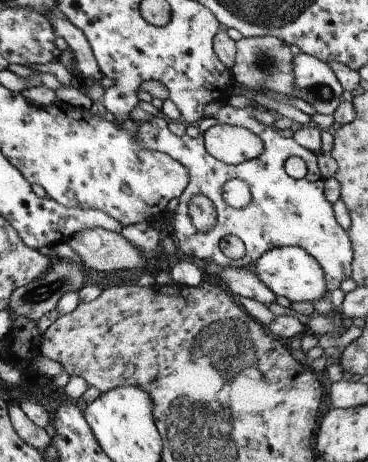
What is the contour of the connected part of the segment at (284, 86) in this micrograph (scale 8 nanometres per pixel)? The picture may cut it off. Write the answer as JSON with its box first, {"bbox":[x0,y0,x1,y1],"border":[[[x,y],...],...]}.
{"bbox":[230,36,296,97],"border":[[[273,36],[242,37],[235,42],[235,45],[237,48],[235,63],[230,69],[237,82],[250,88],[266,86],[276,92],[296,97],[293,92],[293,72],[291,65],[293,55],[289,45]]]}

